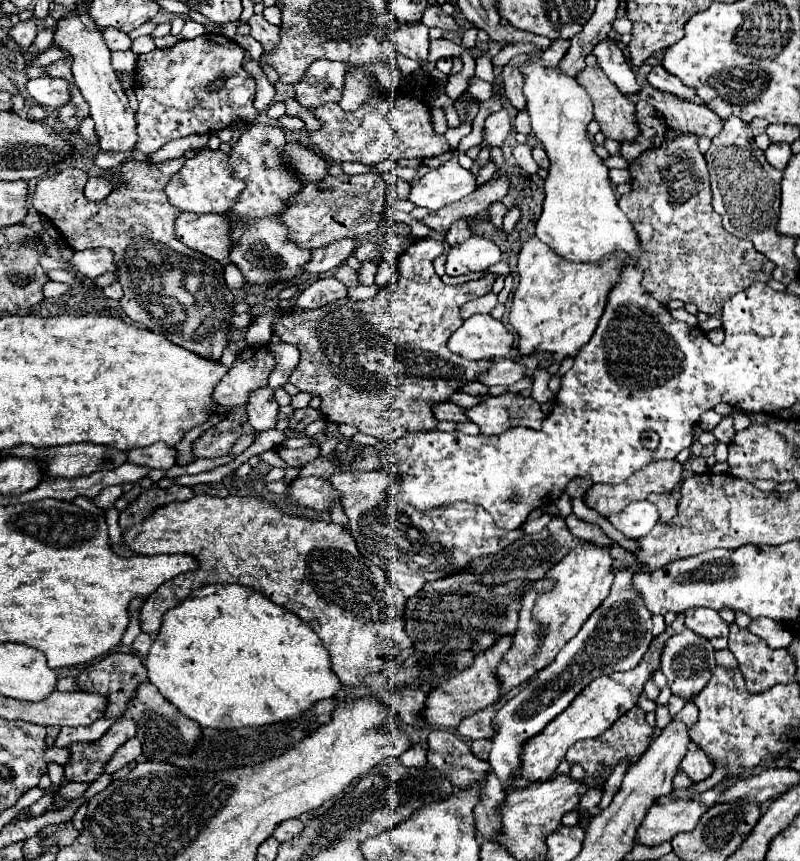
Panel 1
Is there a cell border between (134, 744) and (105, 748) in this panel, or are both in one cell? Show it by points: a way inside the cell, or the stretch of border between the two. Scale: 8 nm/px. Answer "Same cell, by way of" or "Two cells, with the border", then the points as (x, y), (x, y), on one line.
Two cells, with the border (104, 773), (105, 766), (110, 763), (115, 752), (127, 740), (136, 737)

